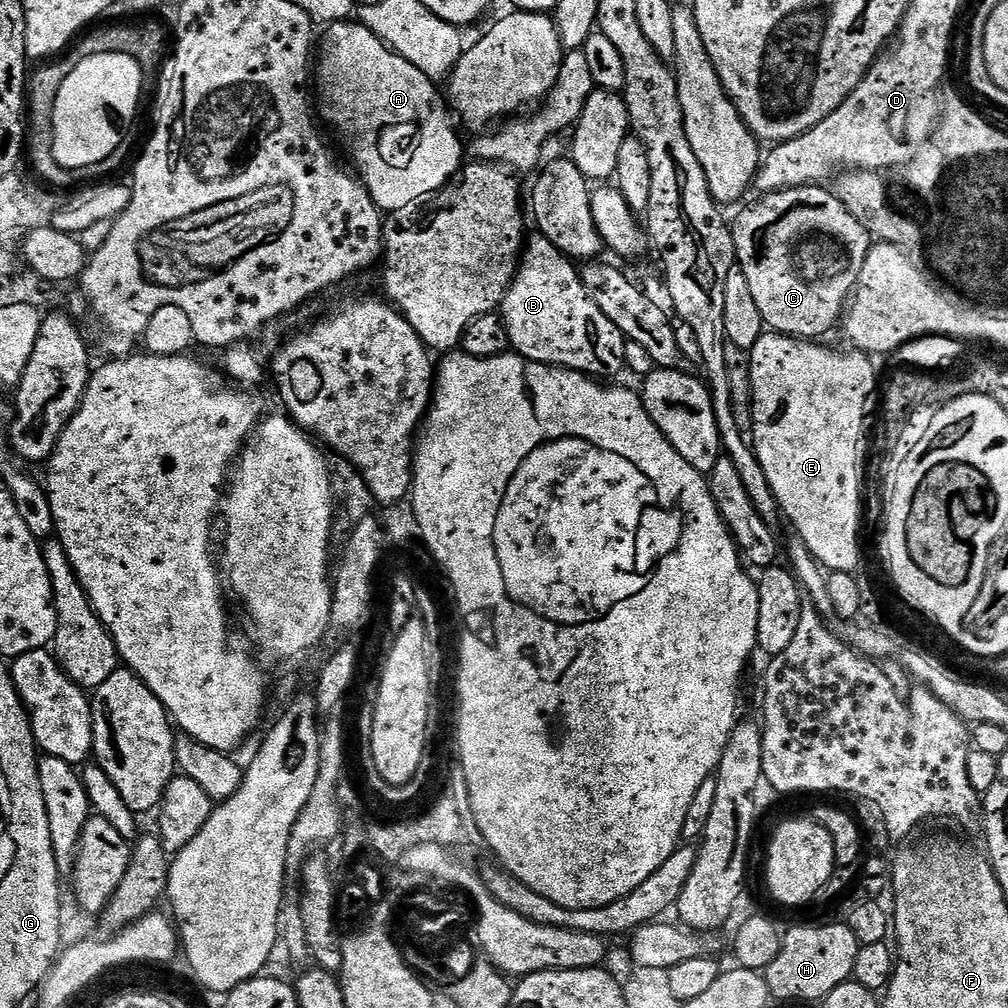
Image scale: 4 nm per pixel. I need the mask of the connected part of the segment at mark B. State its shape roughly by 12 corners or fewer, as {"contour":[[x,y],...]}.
{"contour":[[527,237],[504,293],[509,345],[593,378],[625,371],[622,330],[580,268]]}

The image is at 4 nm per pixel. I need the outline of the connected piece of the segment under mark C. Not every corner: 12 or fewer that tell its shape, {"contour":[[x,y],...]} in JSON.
{"contour":[[827,187],[765,192],[730,224],[765,325],[824,338],[870,247]]}

